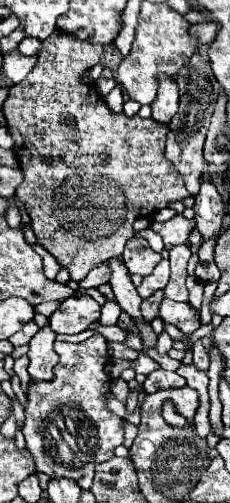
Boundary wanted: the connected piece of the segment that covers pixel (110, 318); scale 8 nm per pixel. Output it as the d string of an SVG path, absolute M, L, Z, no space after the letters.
M106 300L104 306L102 306L102 316L100 316L100 324L104 326L110 326L110 324L116 324L118 322L118 316L122 314L122 308L116 300Z

